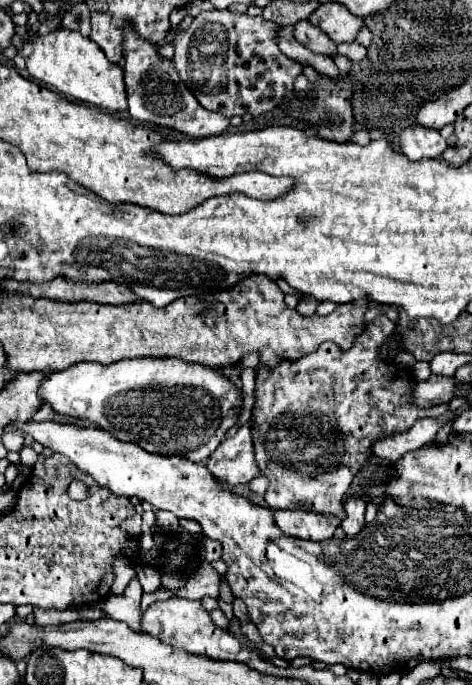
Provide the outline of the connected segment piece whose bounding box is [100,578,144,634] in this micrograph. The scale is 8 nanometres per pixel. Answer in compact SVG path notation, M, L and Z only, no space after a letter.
M134 578L128 588L124 590L124 594L120 596L106 596L106 600L100 602L100 608L104 610L106 616L110 616L112 620L122 620L126 622L134 632L144 634L142 630L142 610L140 610L140 596L142 596L142 588L138 584L138 580Z

